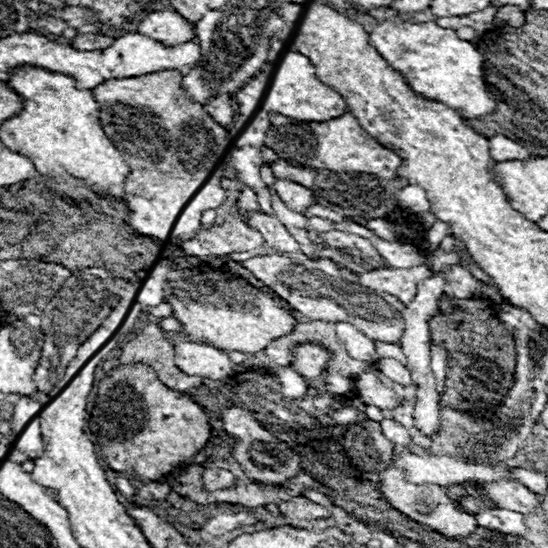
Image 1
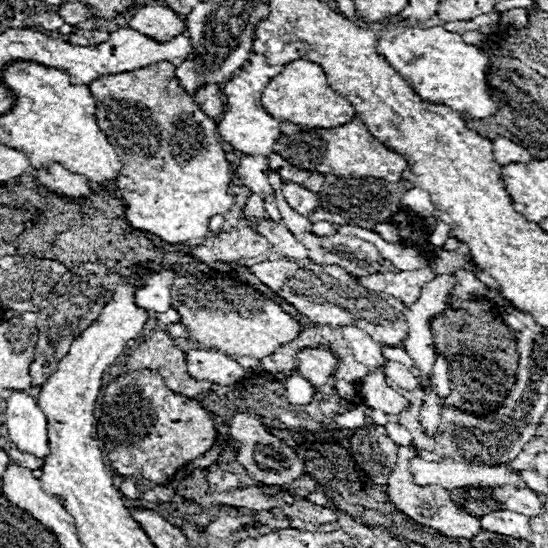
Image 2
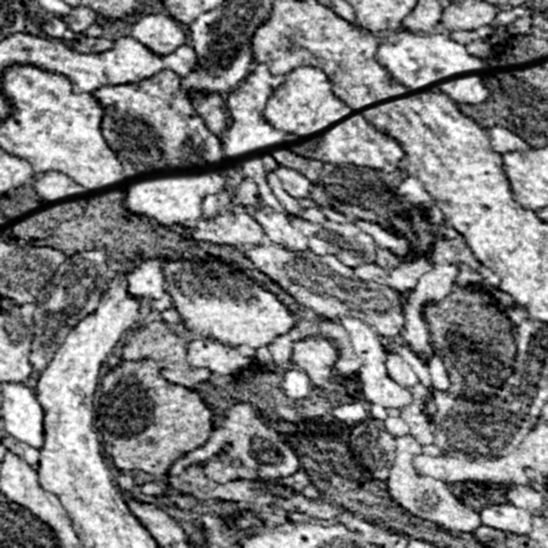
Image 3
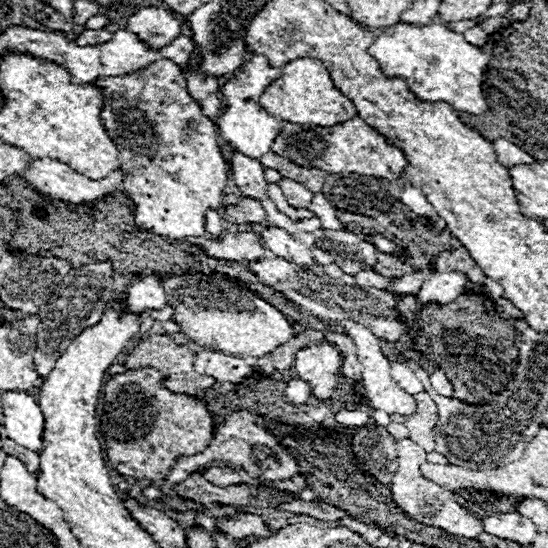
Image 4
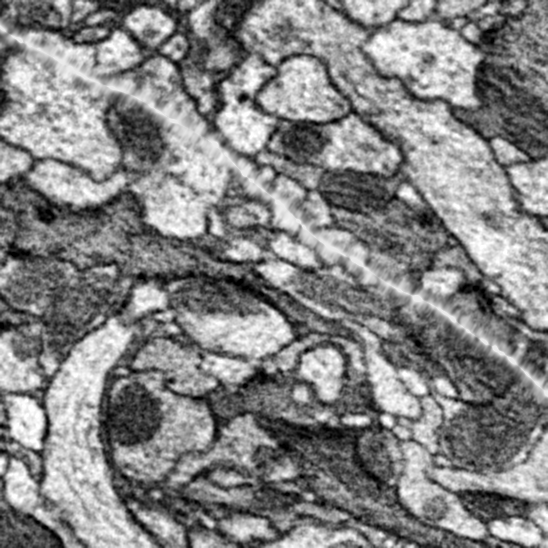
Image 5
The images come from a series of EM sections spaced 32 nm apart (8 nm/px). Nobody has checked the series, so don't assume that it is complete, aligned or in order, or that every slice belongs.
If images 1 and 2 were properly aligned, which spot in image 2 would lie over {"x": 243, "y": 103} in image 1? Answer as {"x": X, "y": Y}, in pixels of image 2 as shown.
{"x": 232, "y": 94}

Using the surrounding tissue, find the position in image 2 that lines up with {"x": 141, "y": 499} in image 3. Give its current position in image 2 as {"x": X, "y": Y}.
{"x": 143, "y": 504}

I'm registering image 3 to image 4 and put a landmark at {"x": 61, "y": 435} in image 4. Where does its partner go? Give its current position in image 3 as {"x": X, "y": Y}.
{"x": 59, "y": 428}

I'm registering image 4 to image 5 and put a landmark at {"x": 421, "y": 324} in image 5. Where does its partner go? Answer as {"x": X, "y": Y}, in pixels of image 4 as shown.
{"x": 417, "y": 322}

